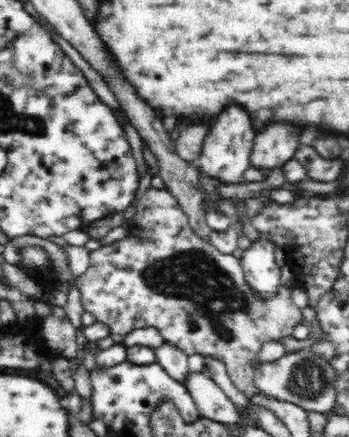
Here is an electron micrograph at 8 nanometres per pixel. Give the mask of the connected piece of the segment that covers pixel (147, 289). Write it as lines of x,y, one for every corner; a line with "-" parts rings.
148,187
145,192
141,194
141,197
137,200
135,206
136,214
131,223
129,223
131,231
127,240
118,241
106,247
100,247
94,253
91,253
90,266
87,268
87,272
85,272
85,274
83,274
77,281
79,289
81,289
81,297
85,311
93,314
101,324
105,324
105,328
109,328
108,337
98,341
98,349
103,351
114,345
110,336
129,336
129,333
133,332
134,329
157,328
157,332
161,333
161,336
166,343
173,344
173,347
179,348
184,354
187,354
188,356
198,354
202,357
211,357
223,362
223,365
227,367
230,379
241,392
244,392
245,395
247,395
247,398
251,395
260,393
254,387
253,375
256,367
254,366
256,364
256,359
261,353
263,346
266,343
284,339
286,336
291,337
293,331
303,319
302,309
294,304
292,289
281,285
280,288
277,288
277,294
272,296
272,298
259,298
258,293
252,290
245,279
245,273
240,258
236,258
231,254
219,252
210,241
197,235
193,230
193,227
188,223
188,216
181,210
175,197
165,188
157,189

